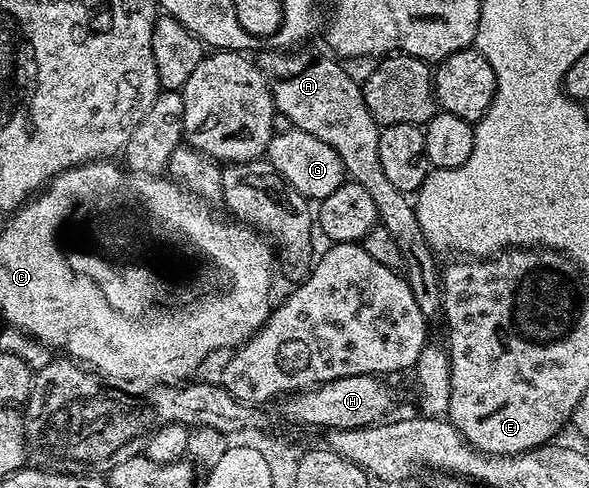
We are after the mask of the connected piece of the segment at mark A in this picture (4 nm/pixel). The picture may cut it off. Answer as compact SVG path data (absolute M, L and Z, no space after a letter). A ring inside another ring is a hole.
M307 47L263 53L257 57L257 64L263 70L263 76L271 87L271 96L275 99L275 112L290 118L294 128L309 135L317 135L321 143L329 143L329 147L333 147L337 155L341 155L346 176L369 191L370 198L376 203L378 224L383 225L389 235L393 235L393 240L401 251L402 268L407 282L411 284L413 299L417 299L417 307L421 308L421 313L428 319L433 319L442 312L443 307L441 265L435 262L438 261L436 254L431 252L421 231L421 223L417 223L415 206L408 194L397 191L397 187L393 187L393 183L385 179L379 150L381 127L365 107L360 82L355 82L339 66L342 64L334 56L303 48Z

